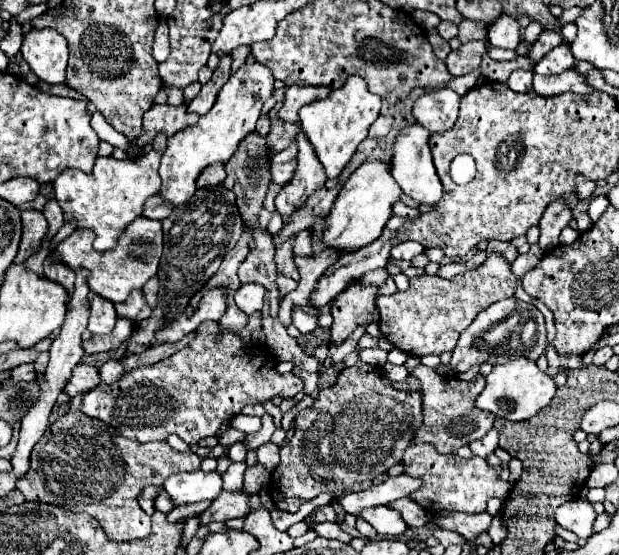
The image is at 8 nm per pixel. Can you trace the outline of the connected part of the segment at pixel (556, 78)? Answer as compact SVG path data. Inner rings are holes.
M568 69L560 75L550 75L550 77L534 73L532 89L542 97L552 97L556 93L566 93L566 91L574 91L574 93L592 93L594 91L592 87L586 85L584 75L576 73L574 69Z

